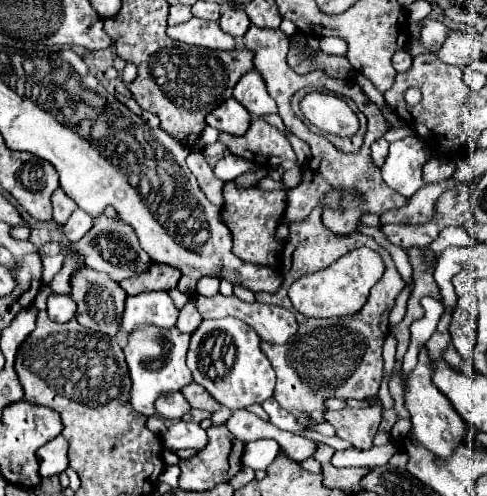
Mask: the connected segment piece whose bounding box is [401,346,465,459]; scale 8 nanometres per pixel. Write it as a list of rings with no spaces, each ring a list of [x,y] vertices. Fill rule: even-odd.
[[[421,347],[419,351],[418,363],[411,373],[403,373],[401,379],[405,381],[405,409],[411,415],[411,429],[415,433],[415,437],[435,455],[439,457],[449,457],[457,443],[461,443],[461,439],[465,437],[465,421],[457,415],[455,407],[449,403],[449,399],[445,399],[445,395],[441,395],[441,391],[437,391],[437,387],[433,387],[431,381],[431,361],[427,357],[425,347]]]

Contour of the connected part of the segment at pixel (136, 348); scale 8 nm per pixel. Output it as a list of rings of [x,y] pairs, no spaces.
[[[145,327],[145,329],[129,335],[129,341],[123,347],[123,351],[125,351],[125,359],[129,365],[131,379],[133,379],[129,403],[133,405],[135,411],[139,411],[147,417],[153,415],[155,401],[161,395],[181,391],[185,385],[189,385],[193,381],[191,371],[185,365],[187,349],[189,349],[189,335],[185,335],[177,329],[167,331],[167,329],[157,329],[157,327]]]

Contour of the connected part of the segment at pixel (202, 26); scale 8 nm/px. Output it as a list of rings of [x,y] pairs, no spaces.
[[[189,19],[187,23],[175,25],[167,29],[167,35],[175,41],[187,43],[187,45],[197,45],[197,47],[205,47],[205,49],[223,49],[223,51],[231,51],[237,47],[235,39],[231,35],[225,35],[225,31],[221,31],[219,23],[211,23],[211,21],[203,21],[203,19]]]

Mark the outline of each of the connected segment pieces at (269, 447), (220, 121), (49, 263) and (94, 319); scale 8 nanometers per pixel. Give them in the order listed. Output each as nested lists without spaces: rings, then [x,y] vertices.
[[[259,439],[259,441],[251,441],[251,443],[245,443],[245,449],[243,449],[243,465],[251,467],[253,471],[265,471],[273,459],[277,457],[279,453],[279,443],[273,441],[273,439]]]
[[[233,97],[207,115],[207,125],[231,135],[243,135],[249,129],[249,123],[251,123],[249,111]]]
[[[65,255],[43,257],[43,281],[49,283],[59,273],[59,269],[63,267],[63,263],[65,263]]]
[[[81,267],[81,271],[77,271],[77,275],[73,275],[69,295],[77,303],[75,319],[83,327],[89,327],[93,331],[101,331],[101,333],[111,335],[111,337],[117,335],[117,331],[121,327],[121,315],[123,315],[123,307],[125,307],[125,297],[127,297],[127,293],[121,289],[119,283],[109,279],[109,275],[101,275],[97,271],[89,269],[89,267]]]

